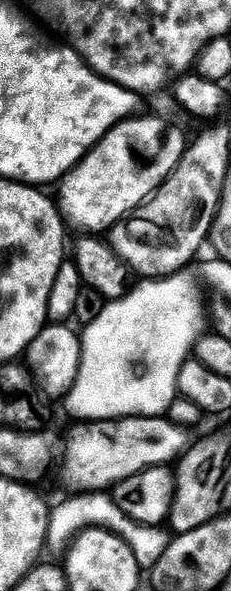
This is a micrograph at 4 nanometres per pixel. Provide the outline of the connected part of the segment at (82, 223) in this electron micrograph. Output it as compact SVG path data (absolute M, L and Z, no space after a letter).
M134 116L114 126L84 158L74 166L59 183L61 198L59 209L70 227L78 226L81 232L108 232L116 222L122 221L134 210L144 206L156 194L157 189L171 176L187 149L187 138L177 126L168 126L161 118Z

